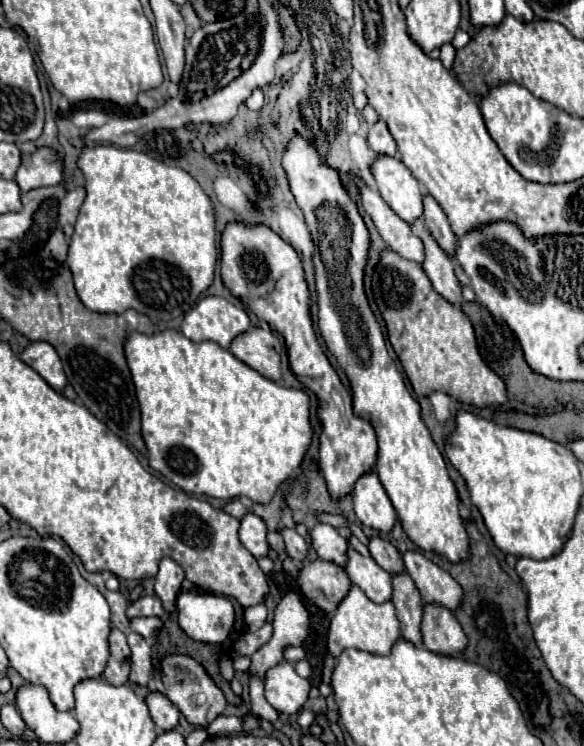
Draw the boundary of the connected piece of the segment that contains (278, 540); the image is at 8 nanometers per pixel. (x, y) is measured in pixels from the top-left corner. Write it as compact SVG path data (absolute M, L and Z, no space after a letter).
M270 532L266 538L268 538L268 544L270 544L270 548L278 552L278 558L280 558L280 560L284 560L288 554L286 554L286 550L284 550L284 542L282 542L282 536L280 536L278 532Z

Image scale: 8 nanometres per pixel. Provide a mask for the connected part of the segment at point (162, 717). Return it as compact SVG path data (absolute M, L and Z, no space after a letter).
M150 692L146 698L148 710L150 710L150 718L156 724L156 730L172 730L178 726L180 720L180 710L168 700L168 696L160 694L160 692Z

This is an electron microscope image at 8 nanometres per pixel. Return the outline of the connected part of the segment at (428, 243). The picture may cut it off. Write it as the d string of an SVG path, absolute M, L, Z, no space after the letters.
M416 220L412 224L412 232L422 238L426 248L426 260L422 264L426 276L430 278L434 290L446 298L450 304L460 306L462 304L462 286L458 278L454 276L454 260L436 244L436 240L430 236L430 232L424 228L422 220Z

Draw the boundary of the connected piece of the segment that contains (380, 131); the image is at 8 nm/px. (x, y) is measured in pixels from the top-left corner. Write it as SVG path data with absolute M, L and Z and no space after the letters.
M376 122L370 128L368 134L368 144L370 148L378 154L378 156L398 156L396 152L396 142L392 138L392 134L388 132L388 126L384 122Z

